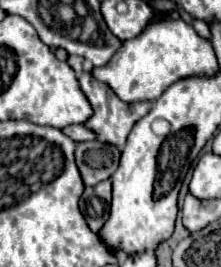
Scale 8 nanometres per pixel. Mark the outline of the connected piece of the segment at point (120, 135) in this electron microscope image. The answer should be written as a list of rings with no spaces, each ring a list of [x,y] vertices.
[[[84,69],[82,75],[80,75],[80,87],[86,95],[86,99],[90,101],[92,109],[94,109],[94,115],[86,121],[86,125],[90,129],[94,129],[96,133],[100,133],[98,141],[104,141],[104,143],[110,143],[110,145],[116,145],[116,147],[124,147],[126,145],[126,137],[128,133],[132,131],[134,123],[144,117],[150,109],[152,109],[152,101],[136,101],[136,103],[124,103],[106,83],[100,83],[98,79],[94,79],[92,75],[92,69]]]

